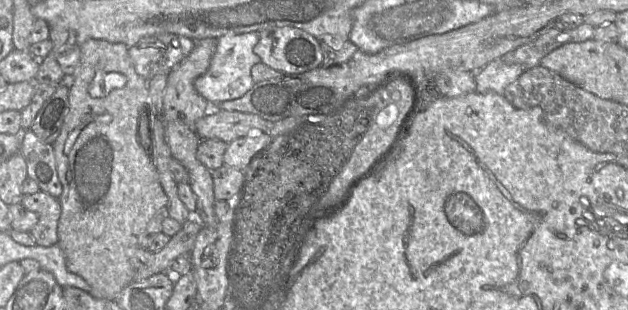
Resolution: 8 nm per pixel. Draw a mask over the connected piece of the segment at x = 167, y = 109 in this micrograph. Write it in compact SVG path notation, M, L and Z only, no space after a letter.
M205 38L195 41L194 44L190 54L168 73L162 108L163 121L180 120L192 129L196 121L211 110L211 104L195 90L194 81L209 68L211 58L216 49L217 39Z

